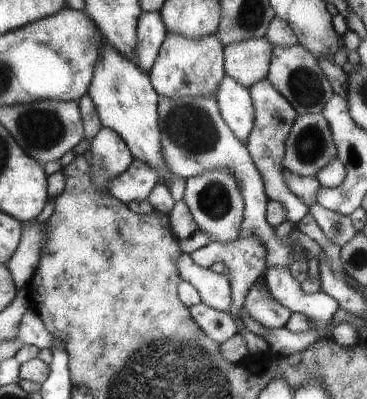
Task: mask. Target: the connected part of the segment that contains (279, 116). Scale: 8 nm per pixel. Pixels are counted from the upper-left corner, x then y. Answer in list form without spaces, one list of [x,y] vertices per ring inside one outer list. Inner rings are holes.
[[[267,78],[252,84],[249,88],[249,94],[253,99],[252,105],[255,107],[255,124],[246,141],[246,147],[259,174],[262,176],[268,198],[283,203],[287,212],[286,220],[291,221],[296,228],[299,220],[308,213],[308,206],[288,189],[288,184],[283,180],[281,174],[283,174],[284,168],[282,160],[283,156],[285,156],[285,140],[287,140],[289,132],[291,132],[291,124],[297,120],[298,112]]]

